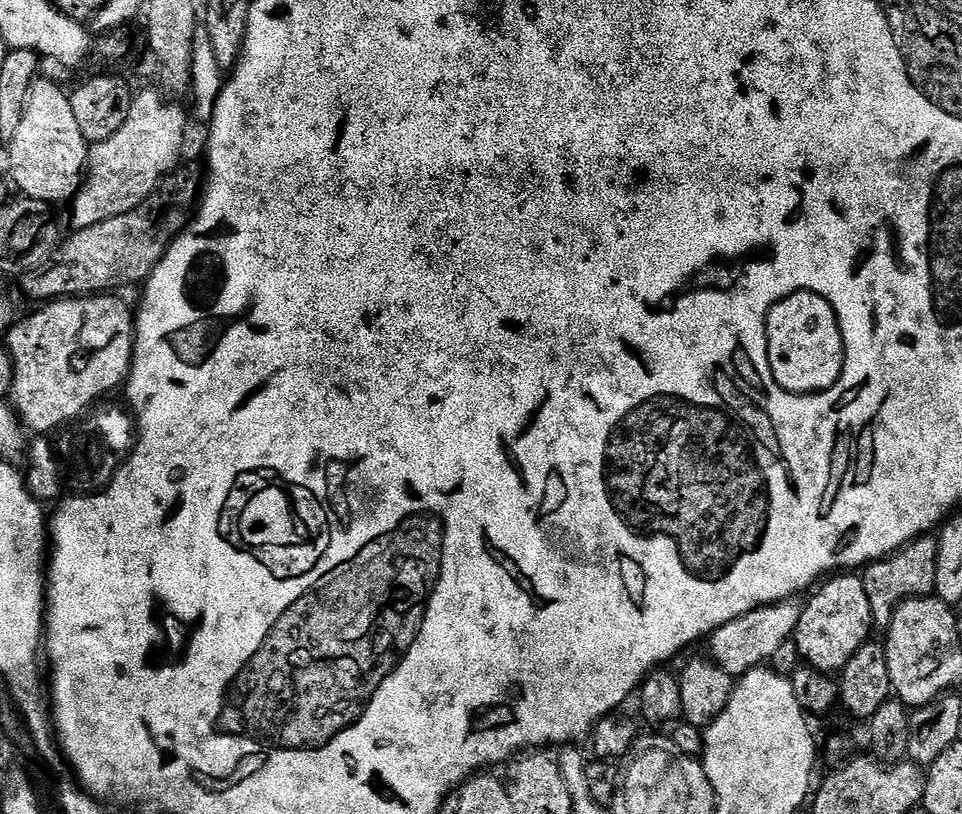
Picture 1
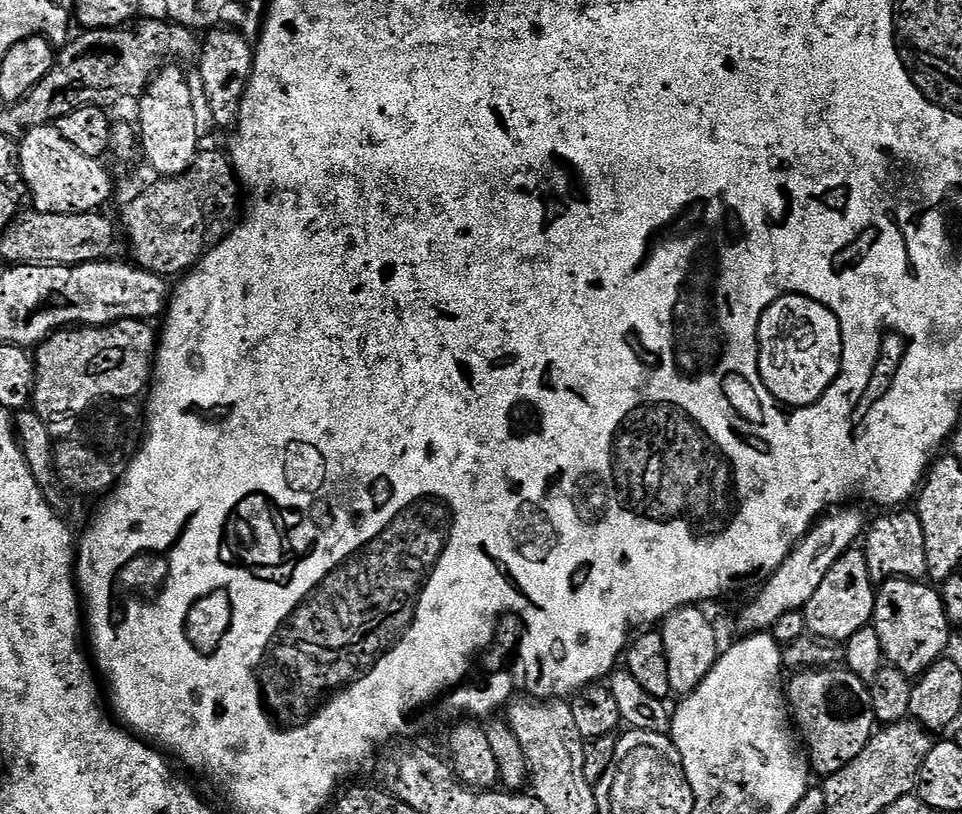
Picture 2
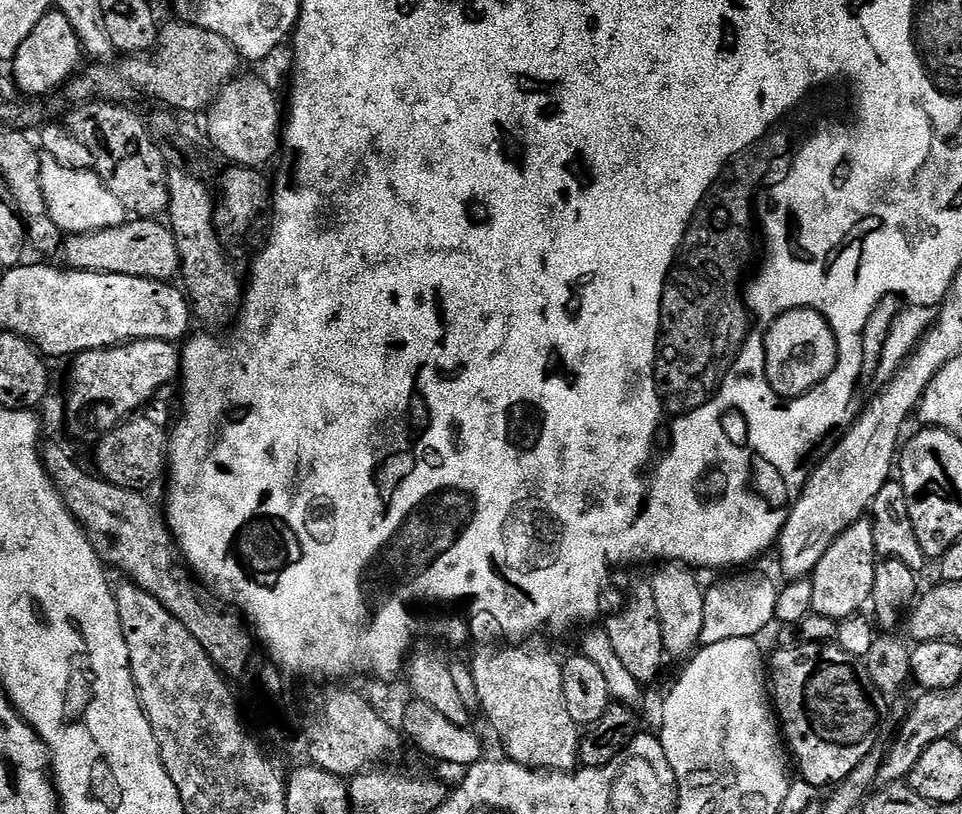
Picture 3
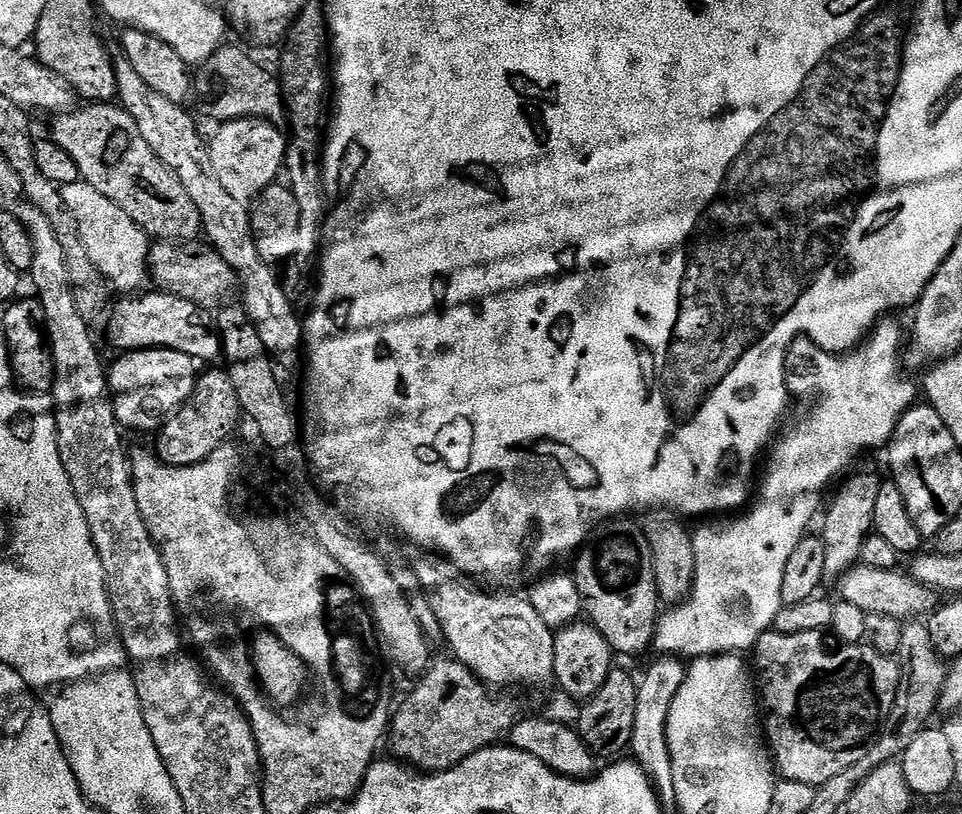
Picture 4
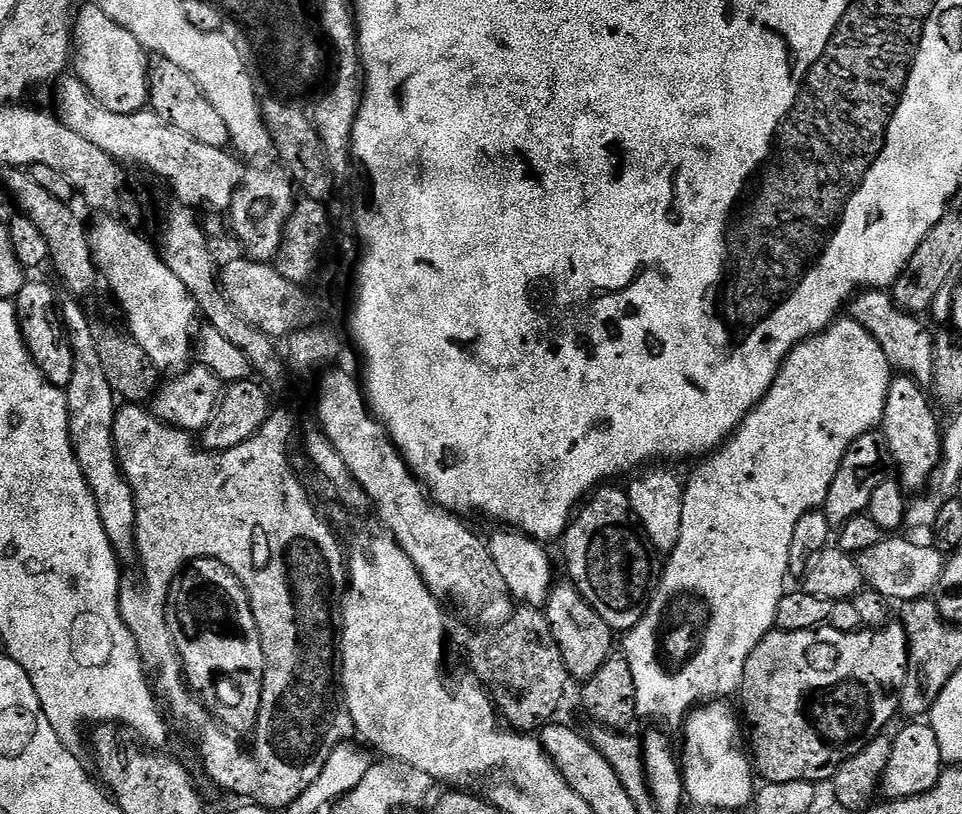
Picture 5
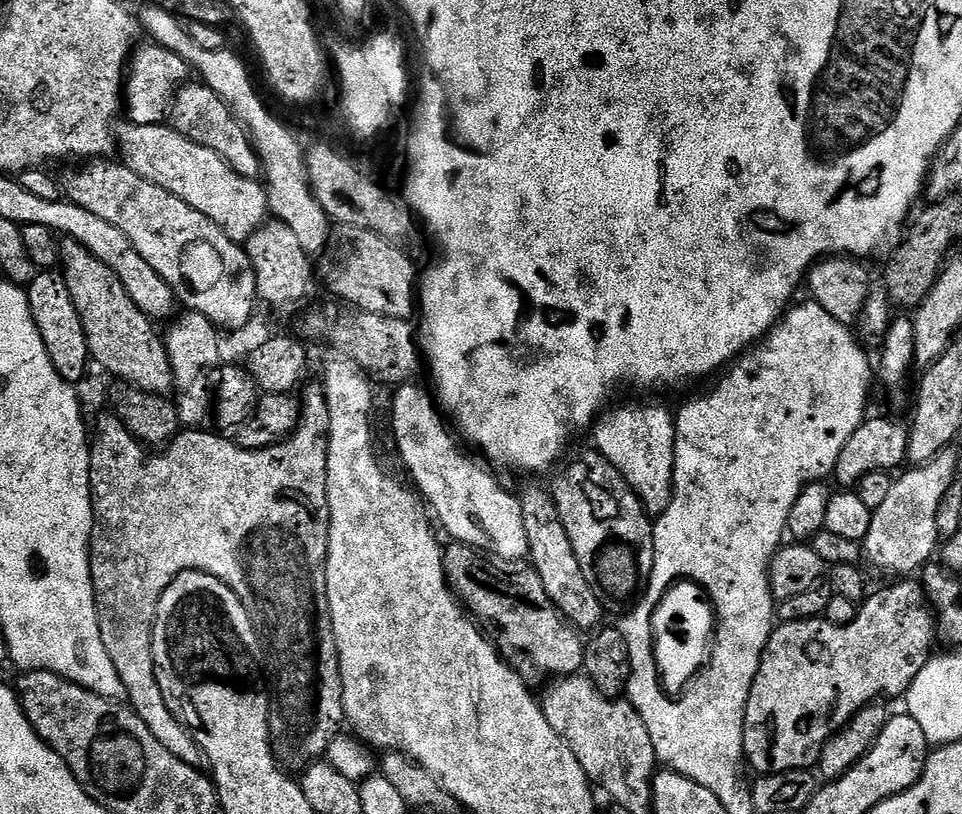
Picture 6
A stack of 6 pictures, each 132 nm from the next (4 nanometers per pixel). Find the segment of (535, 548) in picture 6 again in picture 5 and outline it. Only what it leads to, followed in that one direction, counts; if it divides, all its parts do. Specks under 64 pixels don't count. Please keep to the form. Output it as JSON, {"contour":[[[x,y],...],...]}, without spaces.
{"contour":[[[567,578],[557,579],[553,583],[552,593],[548,596],[546,605],[546,615],[554,642],[558,650],[562,650],[562,662],[566,662],[569,677],[577,682],[594,678],[594,674],[602,670],[602,662],[606,662],[608,657],[613,655],[612,628],[602,622],[598,610],[594,610],[594,606],[590,606],[590,602],[582,598],[582,594]]]}

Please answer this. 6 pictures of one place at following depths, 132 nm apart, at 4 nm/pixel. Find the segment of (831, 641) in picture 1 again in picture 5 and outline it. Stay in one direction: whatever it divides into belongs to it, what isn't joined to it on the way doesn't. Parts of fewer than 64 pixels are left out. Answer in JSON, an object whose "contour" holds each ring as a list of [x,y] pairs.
{"contour":[[[873,430],[854,438],[854,442],[850,442],[850,450],[846,450],[842,458],[842,466],[838,466],[838,474],[834,474],[834,482],[830,482],[830,494],[826,494],[822,509],[831,528],[838,530],[850,522],[850,518],[865,515],[870,506],[870,494],[874,494],[874,490],[889,479],[893,468],[890,442],[883,431]]]}

